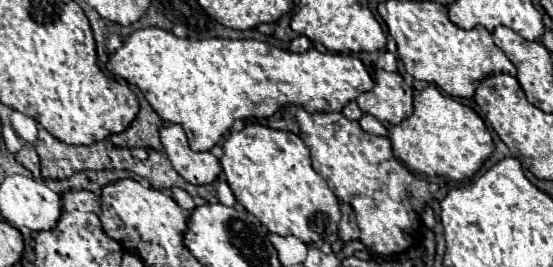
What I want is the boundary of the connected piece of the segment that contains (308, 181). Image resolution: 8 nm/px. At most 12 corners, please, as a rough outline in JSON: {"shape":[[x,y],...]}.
{"shape":[[299,135],[225,139],[233,195],[271,233],[337,233],[339,201]]}

